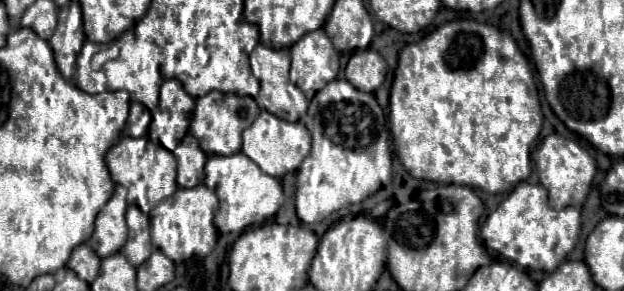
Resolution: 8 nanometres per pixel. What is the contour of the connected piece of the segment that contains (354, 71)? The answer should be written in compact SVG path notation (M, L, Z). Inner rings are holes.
M367 49L367 51L357 51L349 59L345 77L357 89L373 93L375 89L381 87L381 83L385 79L385 71L387 71L385 59L377 51Z

